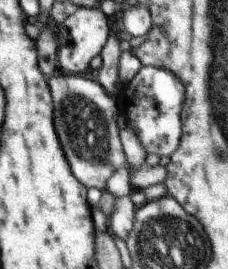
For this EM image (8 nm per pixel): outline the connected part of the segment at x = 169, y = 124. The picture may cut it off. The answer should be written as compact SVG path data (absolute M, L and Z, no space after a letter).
M153 65L141 66L134 79L134 104L142 108L144 116L140 122L132 122L138 140L147 154L170 156L180 144L182 136L181 110L184 104L184 84L168 69Z

